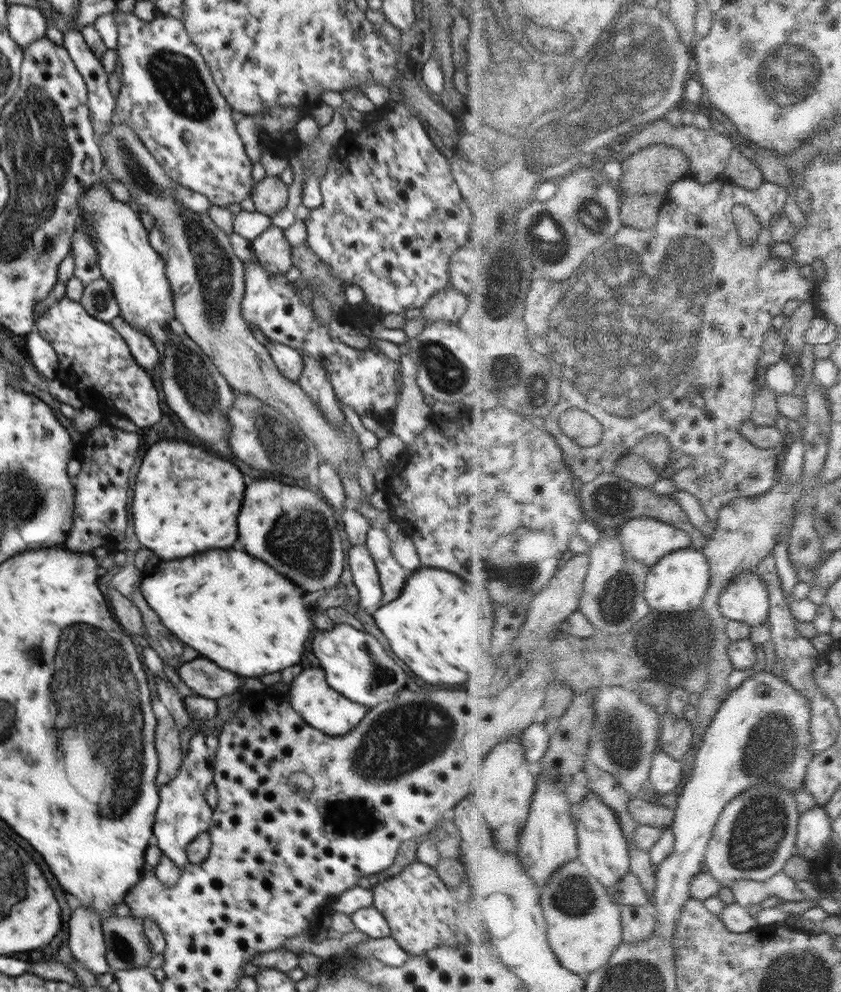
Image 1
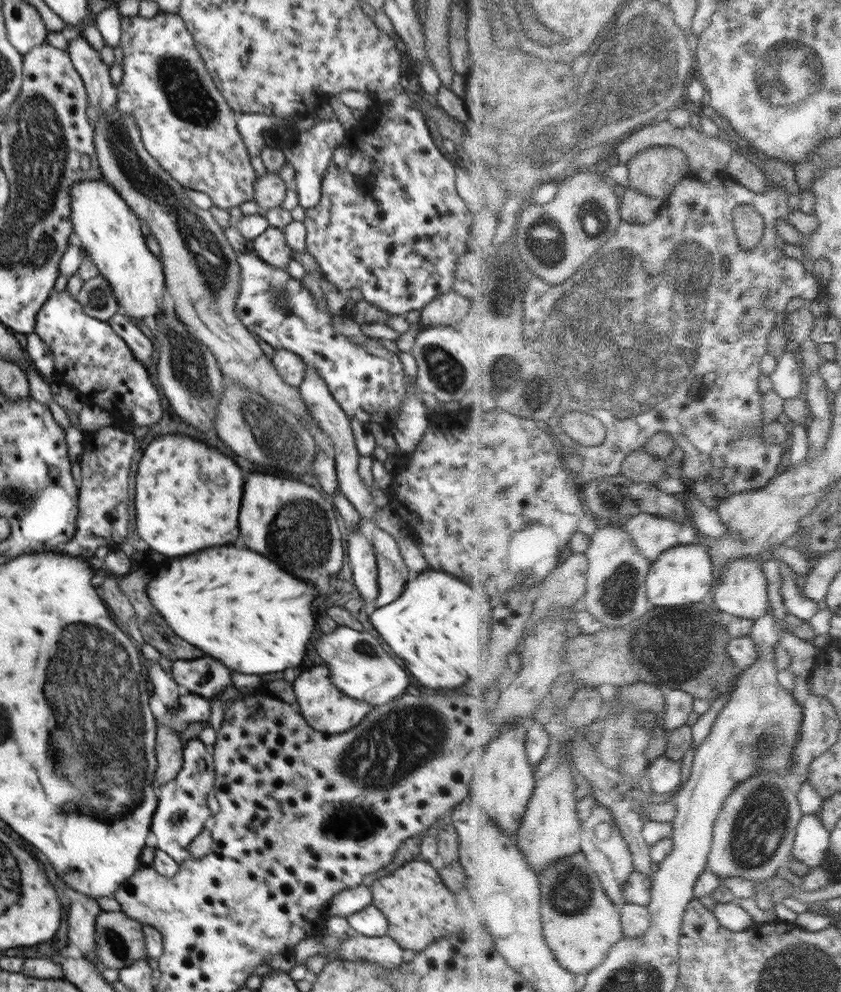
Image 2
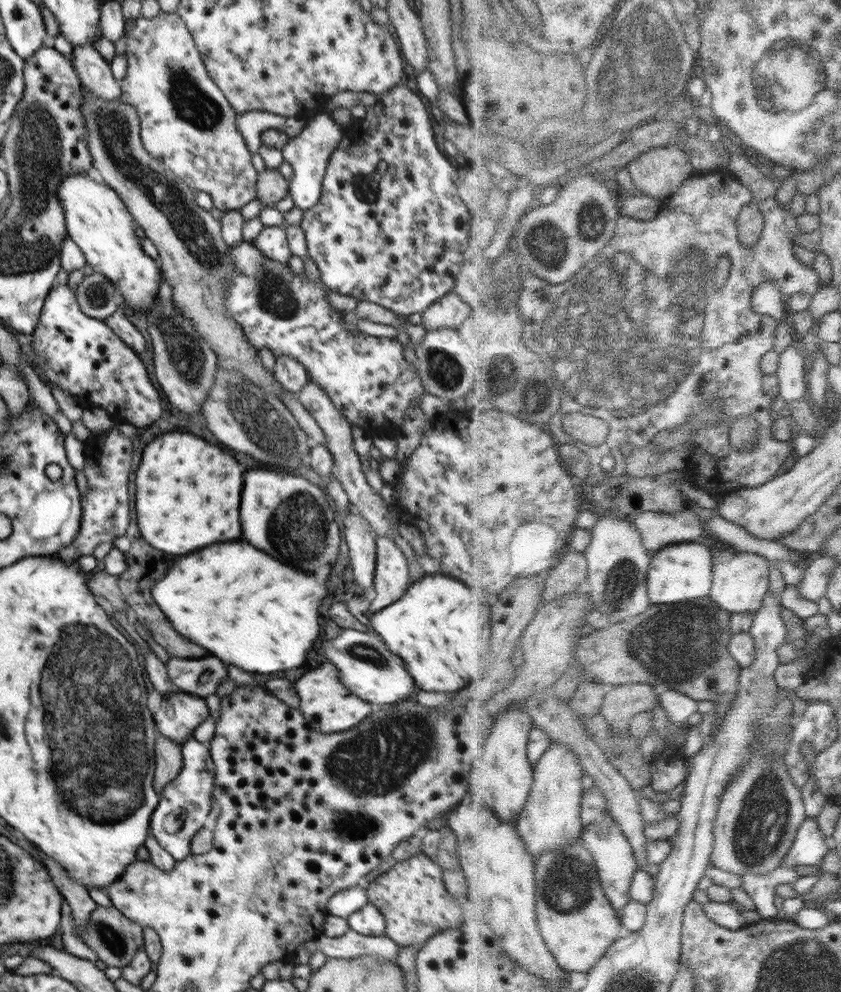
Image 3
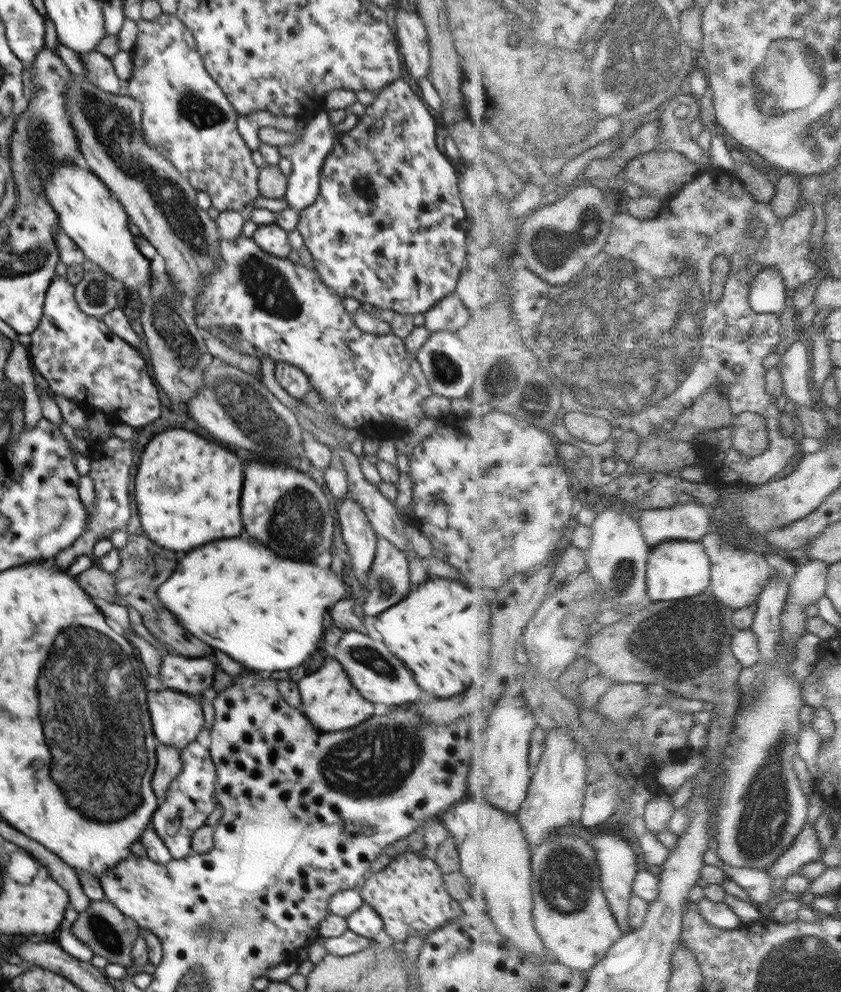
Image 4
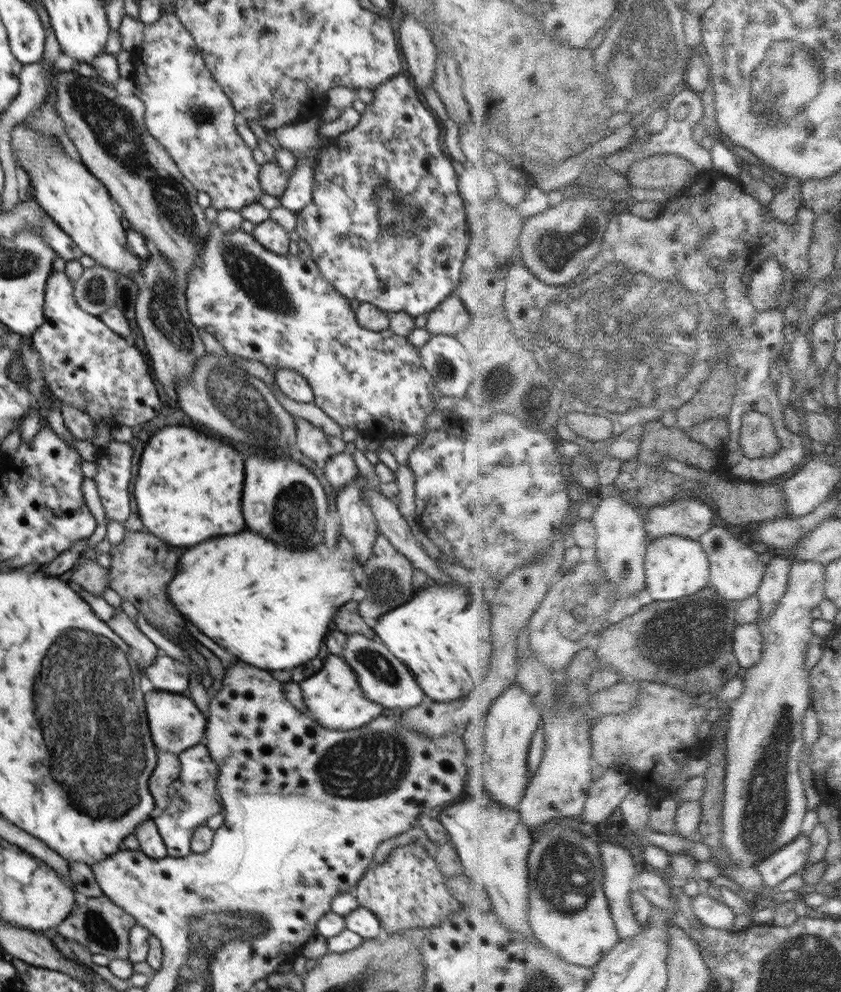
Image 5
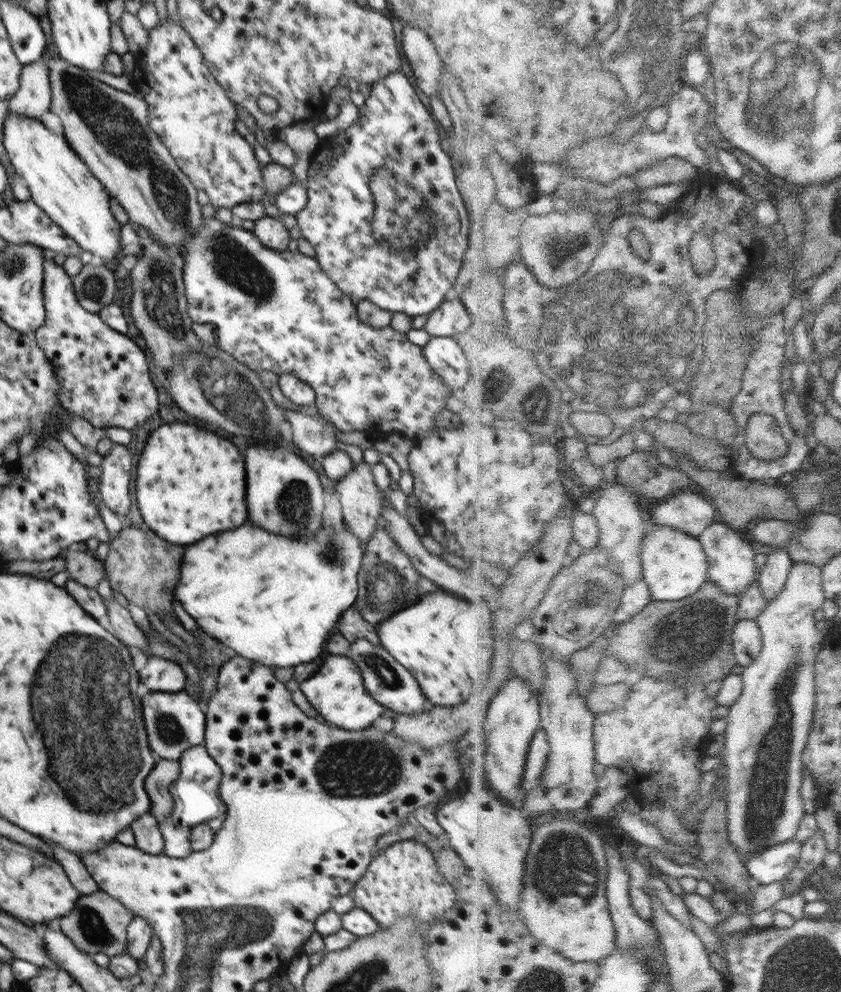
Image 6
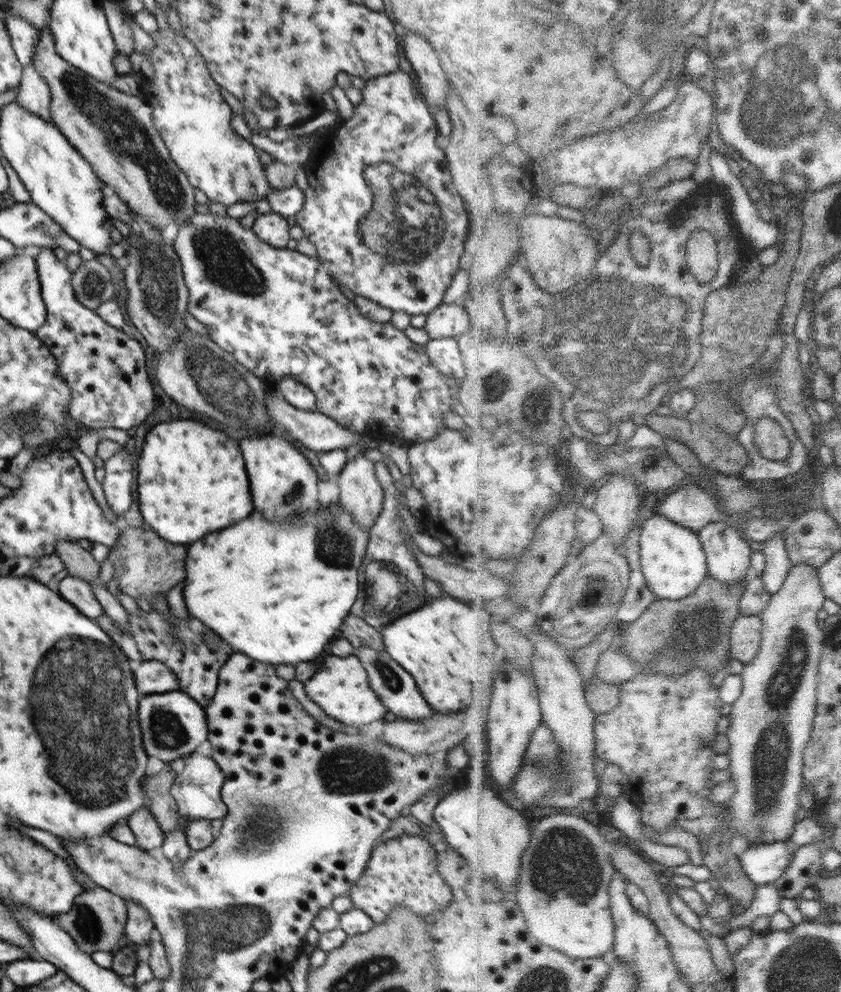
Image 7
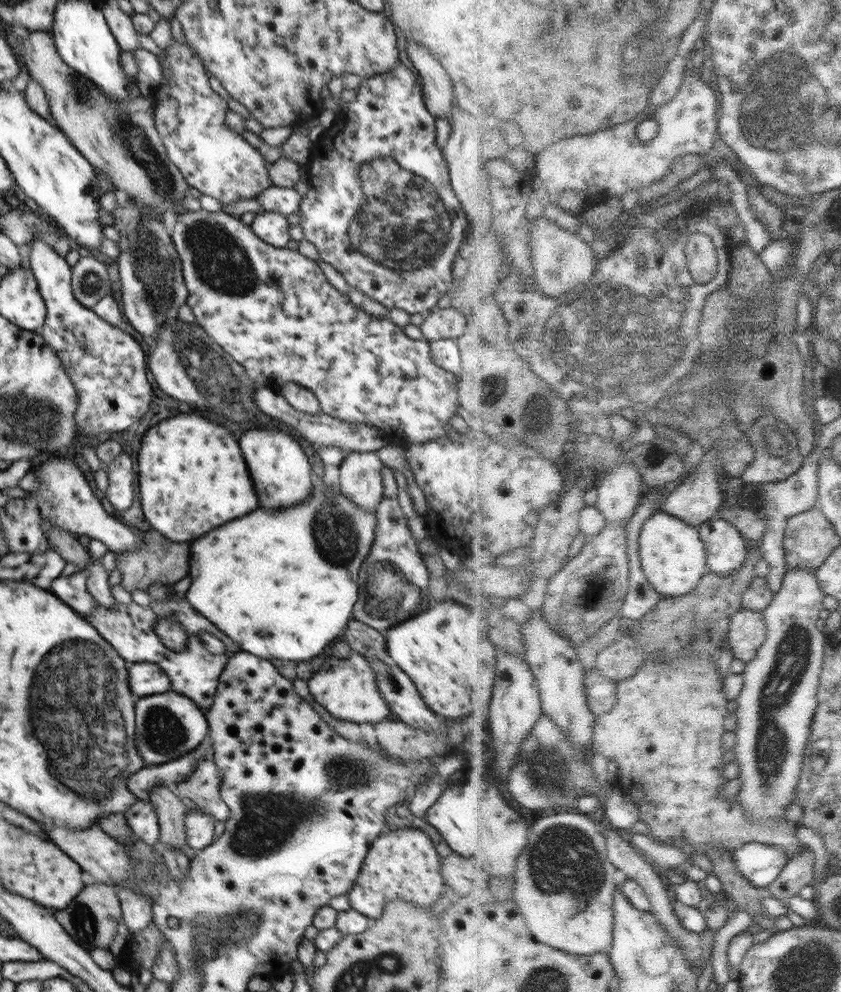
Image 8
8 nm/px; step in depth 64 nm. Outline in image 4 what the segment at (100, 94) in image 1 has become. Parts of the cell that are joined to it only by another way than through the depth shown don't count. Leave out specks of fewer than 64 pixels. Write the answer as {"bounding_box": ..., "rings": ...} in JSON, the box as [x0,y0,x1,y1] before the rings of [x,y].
{"bounding_box":[80,51,120,94],"rings":[[[93,51],[86,55],[80,55],[80,59],[86,67],[87,72],[83,75],[86,76],[86,79],[90,79],[90,82],[94,83],[96,87],[104,89],[108,93],[118,94],[120,82],[111,58]]]}

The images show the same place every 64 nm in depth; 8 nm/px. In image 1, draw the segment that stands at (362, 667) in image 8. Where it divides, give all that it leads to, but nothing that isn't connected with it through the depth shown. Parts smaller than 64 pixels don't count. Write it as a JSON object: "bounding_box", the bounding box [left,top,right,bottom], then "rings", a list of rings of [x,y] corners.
{"bounding_box":[287,667,370,736],"rings":[[[322,667],[308,668],[290,684],[290,697],[287,699],[290,706],[298,711],[302,720],[312,728],[327,735],[340,736],[351,731],[366,716],[370,709],[363,704],[354,702],[334,690],[326,679]]]}

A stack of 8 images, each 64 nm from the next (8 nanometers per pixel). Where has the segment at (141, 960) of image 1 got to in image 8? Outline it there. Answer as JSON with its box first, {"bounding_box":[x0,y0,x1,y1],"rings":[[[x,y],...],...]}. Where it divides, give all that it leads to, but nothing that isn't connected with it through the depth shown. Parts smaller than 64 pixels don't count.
{"bounding_box":[52,884,122,951],"rings":[[[92,884],[83,890],[63,910],[52,910],[55,920],[64,928],[79,946],[90,951],[108,949],[115,938],[118,922],[122,922],[121,903],[113,886]]]}

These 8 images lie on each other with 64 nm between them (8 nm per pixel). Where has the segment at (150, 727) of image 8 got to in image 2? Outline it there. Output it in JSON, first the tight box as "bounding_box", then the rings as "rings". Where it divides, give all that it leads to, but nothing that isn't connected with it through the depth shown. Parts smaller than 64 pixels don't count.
{"bounding_box":[161,693,211,736],"rings":[[[188,693],[178,697],[176,711],[168,709],[162,718],[161,724],[168,726],[174,734],[179,736],[180,732],[184,732],[188,724],[196,722],[199,725],[208,722],[210,715],[211,706],[209,700],[203,696]]]}

